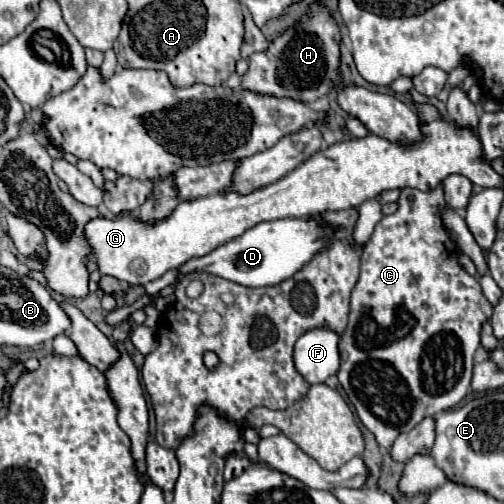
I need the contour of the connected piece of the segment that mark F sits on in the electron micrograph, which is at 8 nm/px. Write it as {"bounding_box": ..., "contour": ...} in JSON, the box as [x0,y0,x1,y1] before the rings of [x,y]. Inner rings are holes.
{"bounding_box":[294,327,340,383],"contour":[[[316,327],[298,337],[294,345],[296,371],[310,383],[324,383],[330,375],[336,375],[340,367],[338,333],[326,327]]]}

